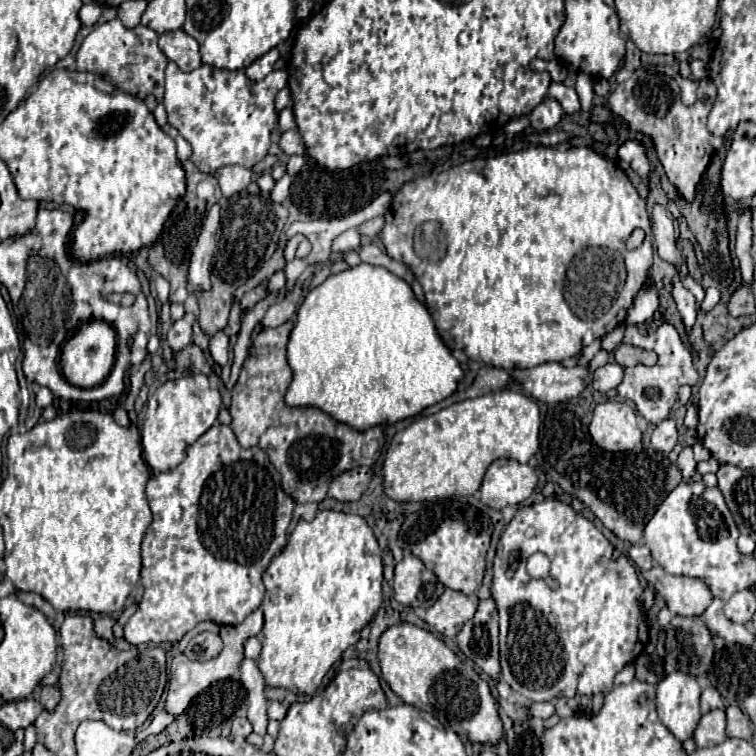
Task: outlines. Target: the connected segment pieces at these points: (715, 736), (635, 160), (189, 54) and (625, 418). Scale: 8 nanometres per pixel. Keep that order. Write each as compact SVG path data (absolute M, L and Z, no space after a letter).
M712 710L700 718L698 728L694 732L694 740L698 748L716 746L726 740L726 714L724 710Z
M628 140L624 142L618 149L618 157L620 160L626 160L636 172L640 174L640 178L648 180L648 172L650 172L650 162L646 158L646 148L640 142Z
M182 30L164 32L160 36L158 46L164 52L164 56L170 62L174 62L182 72L192 72L192 70L202 66L198 42L190 36L186 36L186 32L182 32Z
M626 402L598 404L590 422L590 436L608 452L632 450L642 440L636 410Z

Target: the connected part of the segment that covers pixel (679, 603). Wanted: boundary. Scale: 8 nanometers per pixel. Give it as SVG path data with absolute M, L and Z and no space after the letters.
M660 566L642 572L644 580L664 598L672 614L700 616L712 602L712 594L698 578L666 574Z

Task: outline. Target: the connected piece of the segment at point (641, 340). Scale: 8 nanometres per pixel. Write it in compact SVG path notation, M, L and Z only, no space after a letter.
M668 322L658 326L658 330L648 334L648 336L642 336L636 326L626 326L622 342L630 344L630 346L636 346L636 348L650 348L658 354L658 364L654 368L646 368L646 366L624 368L624 380L618 386L618 396L620 398L632 400L646 422L658 424L658 422L662 422L670 416L670 412L672 412L672 408L678 400L678 388L684 386L684 384L694 386L696 380L698 380L698 374L692 366L692 354L680 342L678 330Z

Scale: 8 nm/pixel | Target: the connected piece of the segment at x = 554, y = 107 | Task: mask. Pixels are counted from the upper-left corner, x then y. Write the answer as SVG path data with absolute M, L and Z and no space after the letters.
M544 98L544 102L538 104L538 106L532 110L532 114L530 114L532 124L530 124L530 126L532 126L536 132L552 130L552 128L560 122L562 114L564 114L564 112L562 112L562 108L560 108L560 104L558 104L556 100Z

